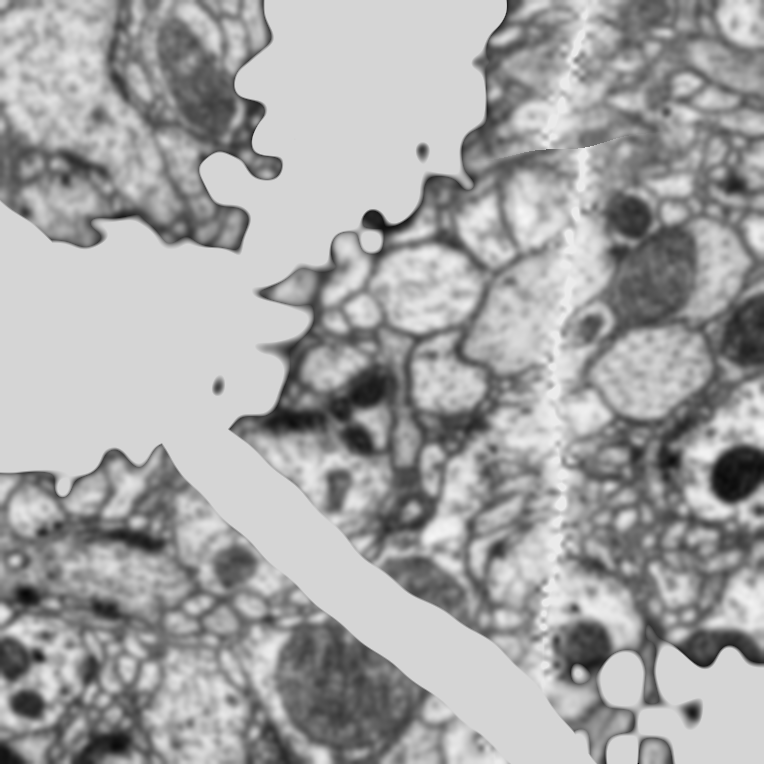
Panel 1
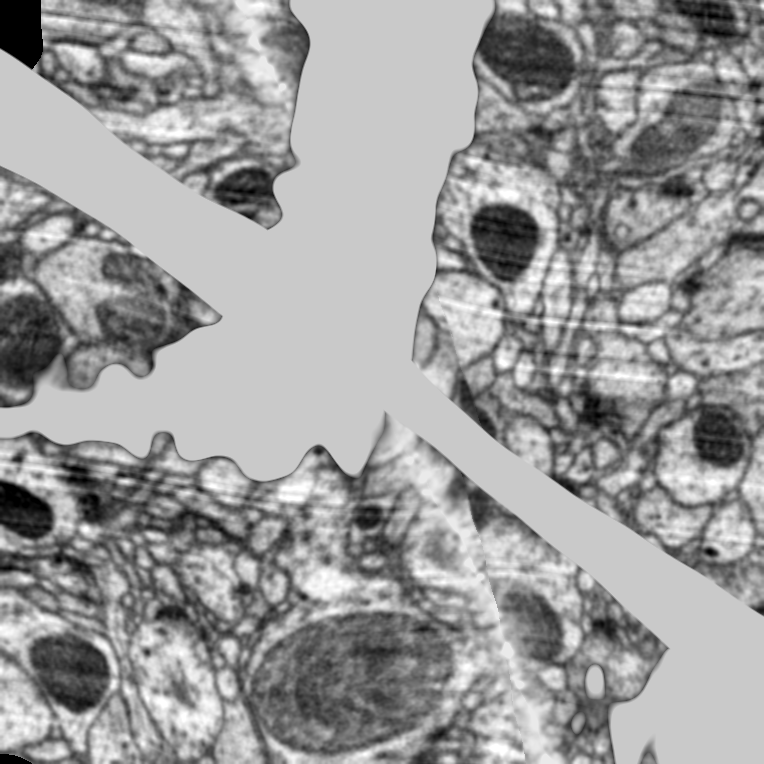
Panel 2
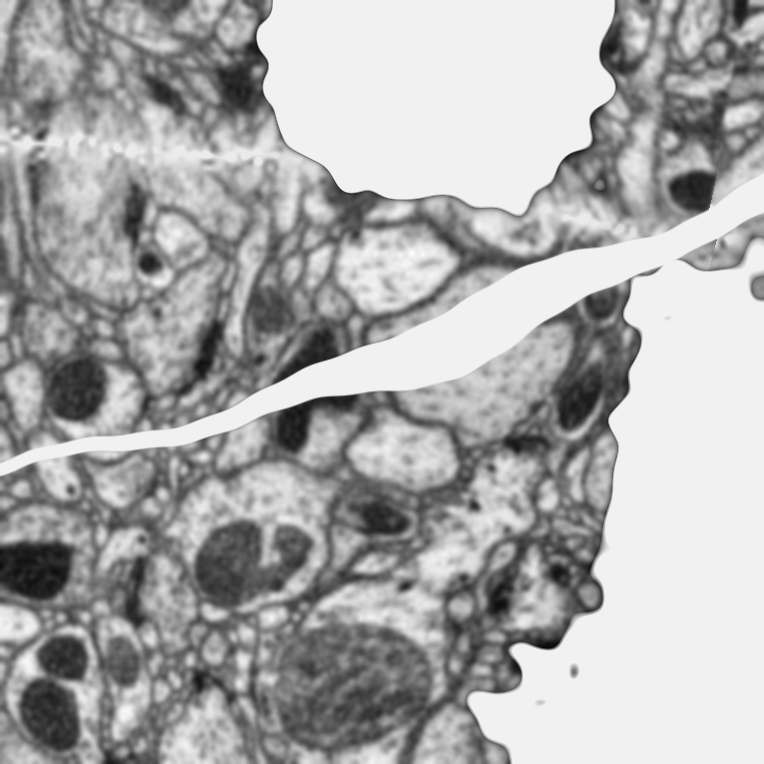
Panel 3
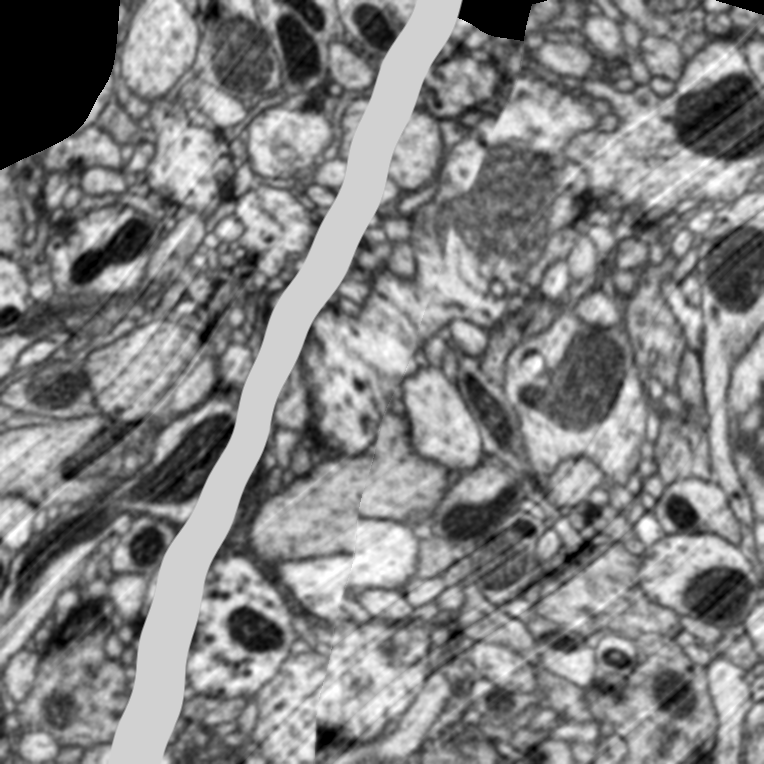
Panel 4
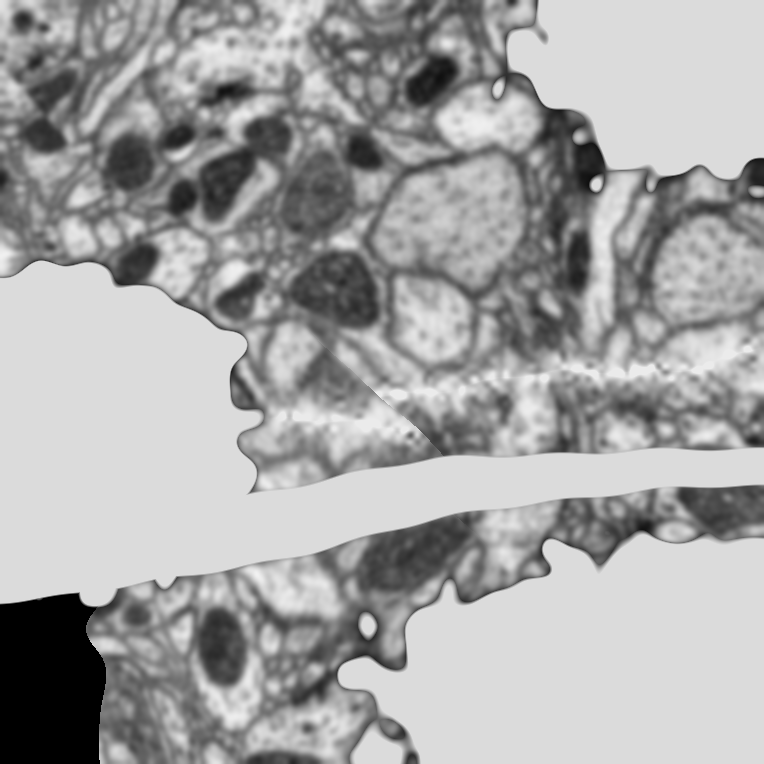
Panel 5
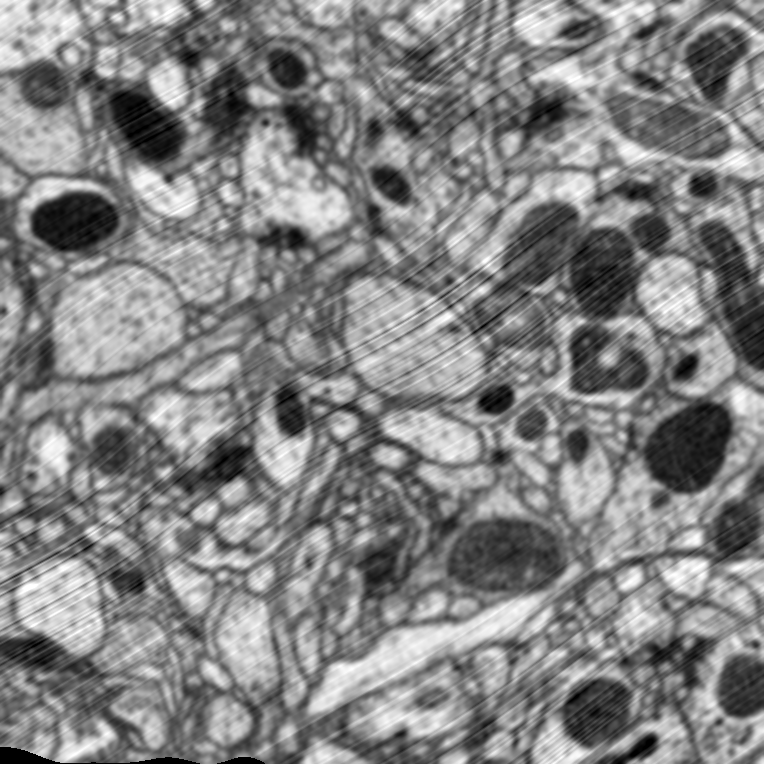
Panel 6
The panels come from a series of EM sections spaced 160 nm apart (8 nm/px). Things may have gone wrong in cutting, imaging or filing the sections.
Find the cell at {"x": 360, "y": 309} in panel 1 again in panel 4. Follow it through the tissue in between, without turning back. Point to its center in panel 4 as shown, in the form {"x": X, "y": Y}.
{"x": 422, "y": 591}

